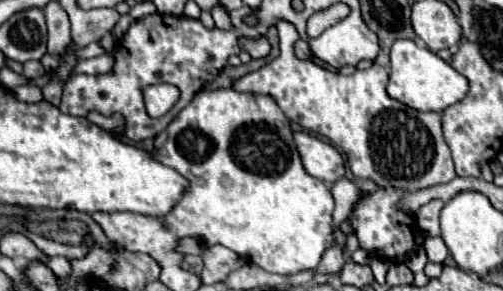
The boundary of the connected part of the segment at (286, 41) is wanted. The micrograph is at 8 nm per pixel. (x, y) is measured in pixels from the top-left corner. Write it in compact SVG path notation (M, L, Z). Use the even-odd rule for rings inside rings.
M278 22L278 36L280 36L280 56L272 60L270 64L262 66L260 70L242 76L234 84L236 90L274 96L274 100L278 102L278 106L282 108L288 120L300 124L306 130L326 136L334 146L342 148L342 152L348 156L350 170L360 180L370 180L376 186L394 186L394 188L404 188L408 192L416 192L420 188L444 184L456 178L450 148L446 146L444 136L442 136L440 114L418 112L404 106L398 100L392 100L386 94L388 72L382 66L372 64L372 68L368 70L356 70L350 76L342 76L338 72L316 66L312 60L298 60L294 56L292 46L298 40L298 32L292 24Z

